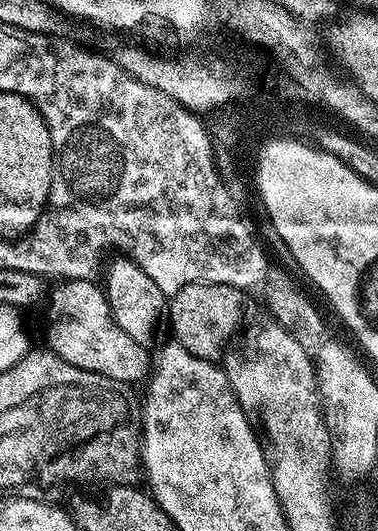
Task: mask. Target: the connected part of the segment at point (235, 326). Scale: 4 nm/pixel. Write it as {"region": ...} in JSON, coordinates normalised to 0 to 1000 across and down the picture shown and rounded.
{"region":[[[587,533],[484,537],[484,544],[455,556],[442,571],[442,608],[458,614],[455,637],[516,672],[582,678],[598,667],[606,637],[635,620],[648,601],[648,556],[640,542]]]}

